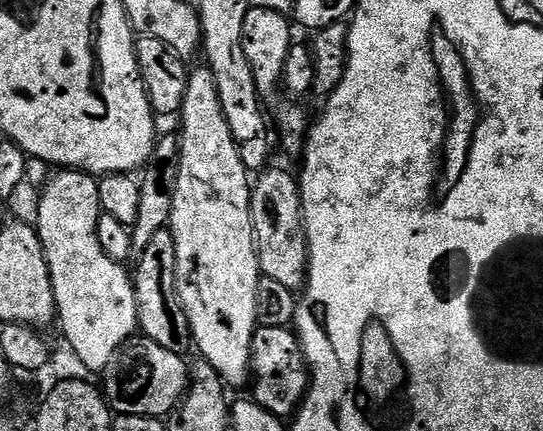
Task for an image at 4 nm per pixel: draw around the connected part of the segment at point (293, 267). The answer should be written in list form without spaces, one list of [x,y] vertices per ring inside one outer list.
[[[267,168],[253,179],[250,192],[250,215],[252,216],[252,232],[258,253],[261,277],[277,280],[284,288],[295,292],[301,291],[306,284],[306,271],[310,261],[310,253],[306,247],[306,229],[302,223],[302,197],[298,191],[298,179],[286,170]]]

